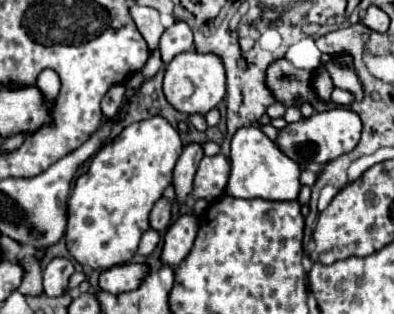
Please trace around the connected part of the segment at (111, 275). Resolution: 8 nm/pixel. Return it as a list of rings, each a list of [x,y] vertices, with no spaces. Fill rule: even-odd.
[[[129,262],[123,266],[113,266],[99,276],[99,288],[109,294],[121,294],[121,292],[133,292],[141,286],[141,280],[149,276],[151,266]]]

